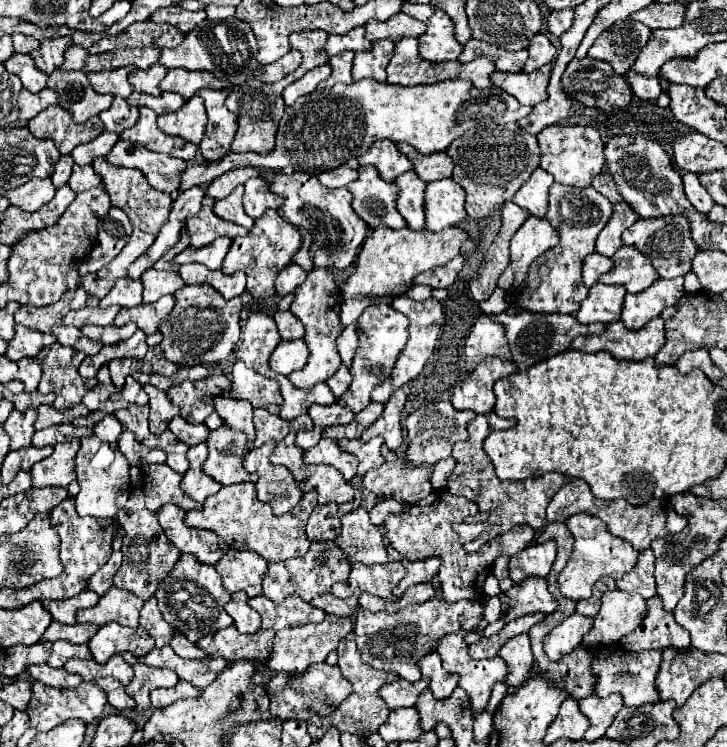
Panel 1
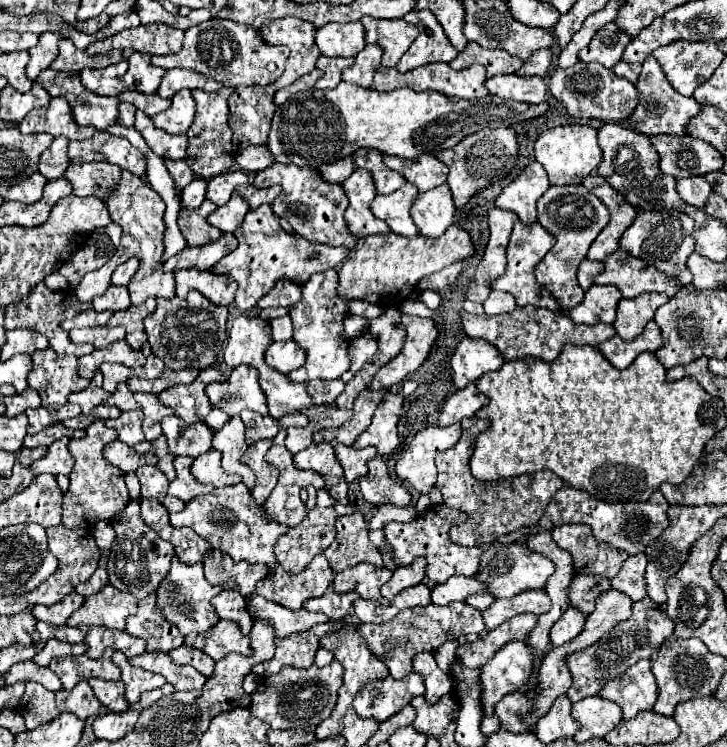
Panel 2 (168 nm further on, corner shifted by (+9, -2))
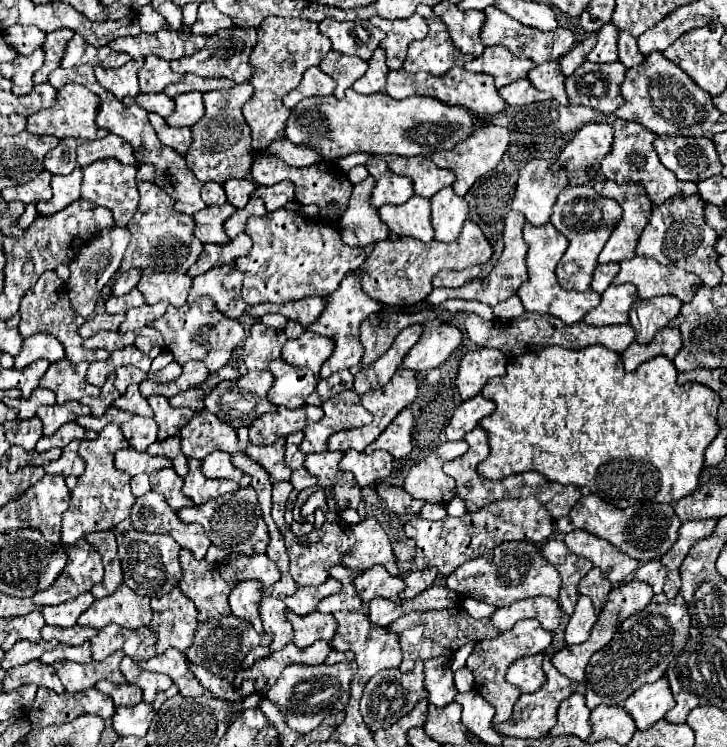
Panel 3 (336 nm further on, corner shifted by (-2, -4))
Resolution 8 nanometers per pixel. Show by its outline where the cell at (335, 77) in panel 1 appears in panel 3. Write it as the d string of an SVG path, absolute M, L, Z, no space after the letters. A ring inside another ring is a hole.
M330 49L318 67L326 75L332 75L332 79L336 81L334 97L344 99L344 91L348 87L352 87L352 83L366 73L368 63L360 57L348 57L348 55L342 55L342 53Z

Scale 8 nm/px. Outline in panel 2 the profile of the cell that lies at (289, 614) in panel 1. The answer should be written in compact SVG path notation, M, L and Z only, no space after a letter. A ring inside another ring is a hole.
M251 595L245 603L247 603L247 611L253 617L267 621L273 627L275 637L287 637L291 633L299 633L317 623L327 621L325 613L311 613L307 609L297 609L297 611L285 609L281 603L267 601L261 595Z

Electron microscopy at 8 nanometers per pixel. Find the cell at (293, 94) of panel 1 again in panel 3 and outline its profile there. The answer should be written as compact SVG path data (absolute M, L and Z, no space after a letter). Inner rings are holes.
M310 67L310 69L306 69L300 85L284 97L284 105L286 105L288 109L292 109L292 107L296 107L296 105L298 105L302 99L306 99L306 97L332 95L332 93L334 93L334 85L336 85L336 83L334 83L332 77L324 75L318 67Z

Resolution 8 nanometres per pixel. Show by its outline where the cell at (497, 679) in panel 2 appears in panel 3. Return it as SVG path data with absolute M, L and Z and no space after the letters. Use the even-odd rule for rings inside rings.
M542 653L518 659L510 665L506 679L510 683L514 683L516 687L520 687L522 693L534 693L538 691L544 683L546 683L546 673L542 669Z

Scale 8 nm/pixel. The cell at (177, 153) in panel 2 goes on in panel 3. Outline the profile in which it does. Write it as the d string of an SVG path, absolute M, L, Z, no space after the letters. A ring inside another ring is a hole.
M150 115L150 123L156 131L156 135L160 137L160 141L168 147L172 147L174 151L178 151L180 155L186 155L188 147L192 145L192 131L190 127L180 127L180 129L174 129L170 127L160 115Z

